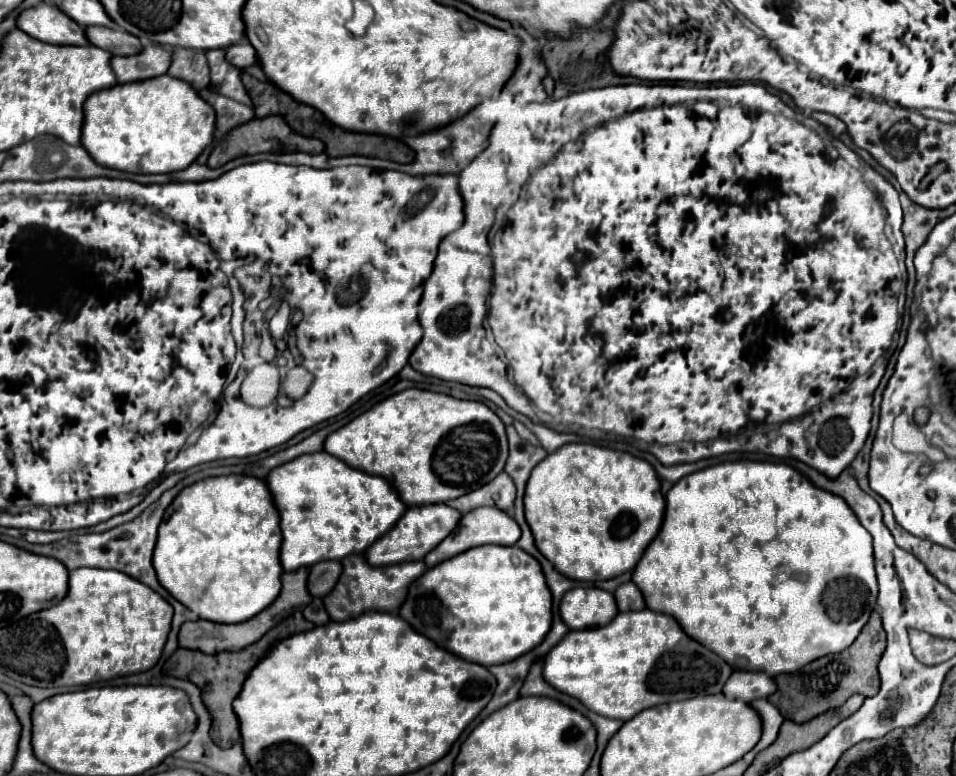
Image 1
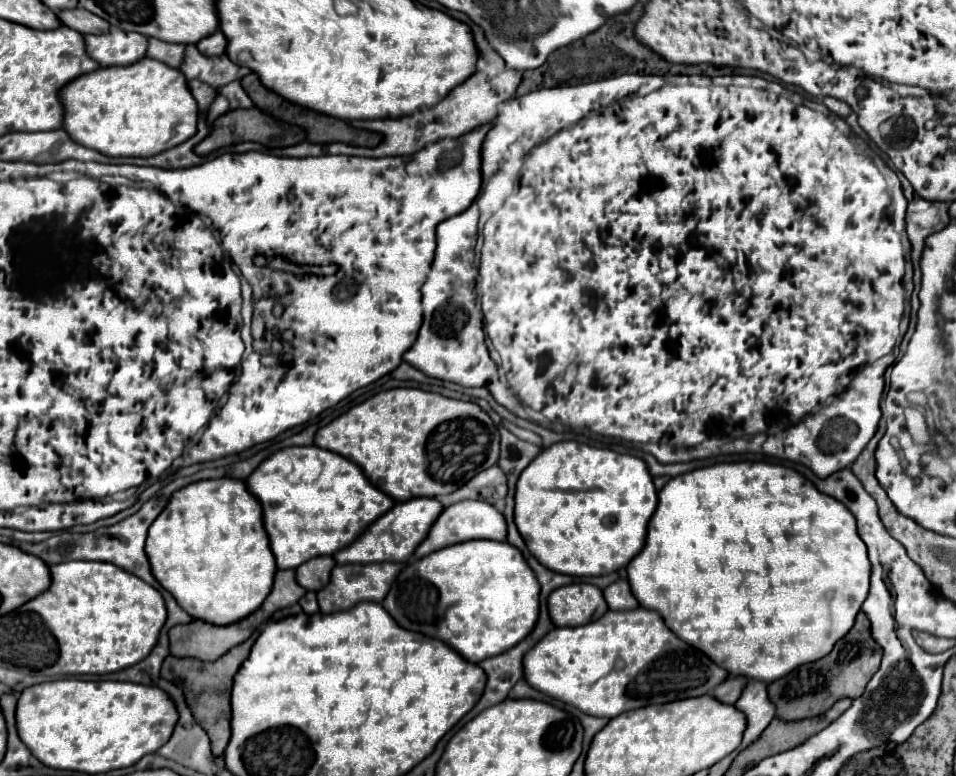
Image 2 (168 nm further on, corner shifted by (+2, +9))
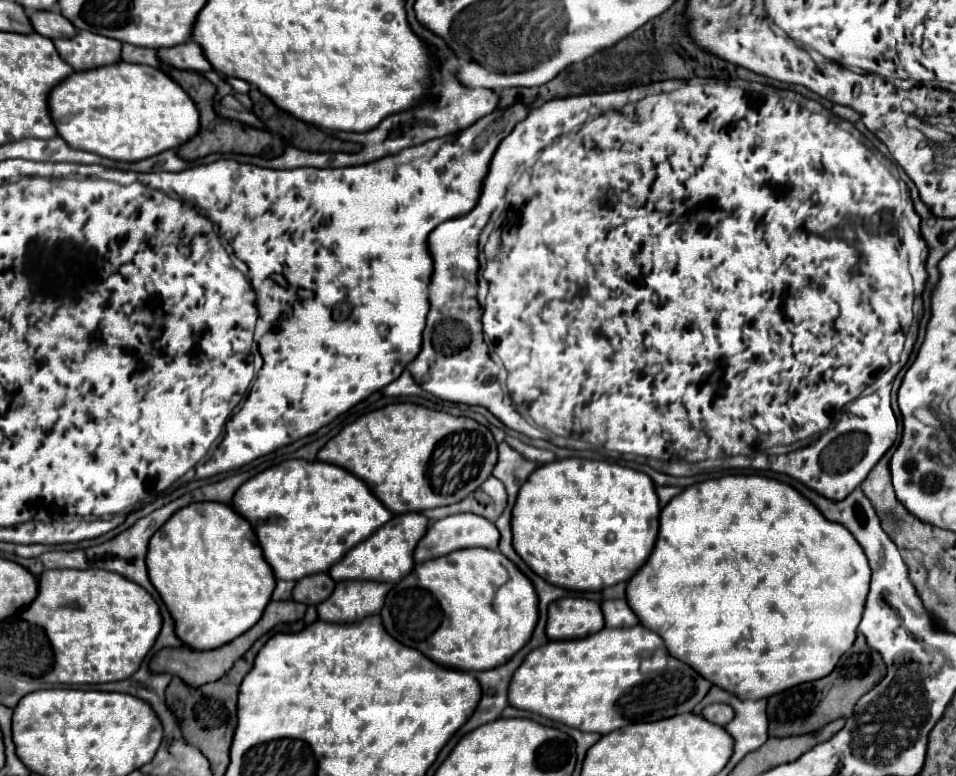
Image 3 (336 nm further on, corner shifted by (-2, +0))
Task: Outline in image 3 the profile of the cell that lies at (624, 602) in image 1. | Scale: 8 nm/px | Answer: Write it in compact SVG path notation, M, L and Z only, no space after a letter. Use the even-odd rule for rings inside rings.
M609 599L601 603L605 615L605 627L633 627L639 623L637 615L629 607L627 599Z

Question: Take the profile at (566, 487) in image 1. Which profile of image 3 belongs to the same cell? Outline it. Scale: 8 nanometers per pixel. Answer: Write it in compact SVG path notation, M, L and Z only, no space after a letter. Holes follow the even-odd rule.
M567 457L539 465L517 495L513 507L513 547L547 583L569 591L601 591L629 581L649 557L659 529L659 499L649 475L629 467Z

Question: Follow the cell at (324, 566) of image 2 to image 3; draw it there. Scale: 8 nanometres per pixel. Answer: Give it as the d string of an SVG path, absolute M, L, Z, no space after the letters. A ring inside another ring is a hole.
M327 573L309 575L297 581L293 589L293 599L305 605L319 605L333 593L333 587L335 587L335 581Z

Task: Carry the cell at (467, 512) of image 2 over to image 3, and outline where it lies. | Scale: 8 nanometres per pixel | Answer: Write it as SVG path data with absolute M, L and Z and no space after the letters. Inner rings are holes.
M461 513L449 515L445 519L435 521L425 537L419 541L415 549L415 563L425 563L429 559L437 559L447 555L449 551L467 549L467 547L485 547L497 549L499 531L495 523L481 519L481 515Z

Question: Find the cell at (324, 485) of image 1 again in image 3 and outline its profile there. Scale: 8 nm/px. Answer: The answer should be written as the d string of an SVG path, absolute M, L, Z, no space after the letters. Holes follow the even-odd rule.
M287 459L251 477L233 495L233 507L253 525L267 563L271 565L275 577L283 581L299 581L307 575L329 571L331 565L347 555L347 551L393 517L353 473L337 465L305 459Z

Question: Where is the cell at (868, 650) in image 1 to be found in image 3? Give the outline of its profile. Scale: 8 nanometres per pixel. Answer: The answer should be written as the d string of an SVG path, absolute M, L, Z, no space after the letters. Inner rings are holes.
M859 633L853 647L839 659L837 667L831 671L831 675L809 681L797 687L791 687L783 693L777 693L769 697L767 715L769 715L769 735L771 737L789 737L789 735L801 735L817 731L821 725L827 725L829 721L837 717L851 717L855 703L873 689L881 679L885 677L885 663L877 651L873 651L865 637Z

